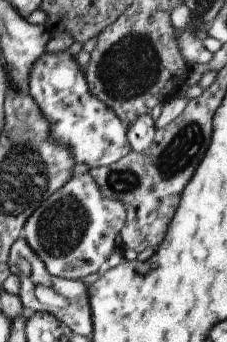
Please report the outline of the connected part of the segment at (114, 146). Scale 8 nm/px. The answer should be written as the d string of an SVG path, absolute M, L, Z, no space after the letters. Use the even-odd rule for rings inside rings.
M69 49L61 51L61 53L43 52L43 55L35 61L35 65L29 73L26 87L35 103L39 105L41 113L45 115L45 119L51 123L53 139L57 143L69 147L69 151L71 151L71 155L73 155L77 164L83 163L83 165L90 165L91 168L107 166L119 161L124 155L133 151L131 145L129 145L129 139L127 139L128 128L121 123L121 120L110 107L107 107L103 101L99 101L89 91L85 70L75 61L75 57Z

